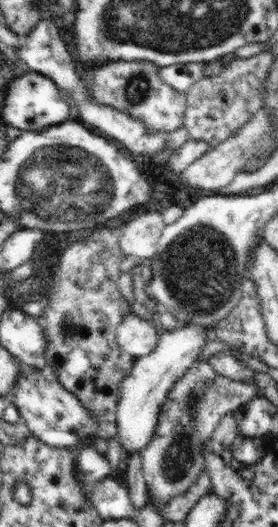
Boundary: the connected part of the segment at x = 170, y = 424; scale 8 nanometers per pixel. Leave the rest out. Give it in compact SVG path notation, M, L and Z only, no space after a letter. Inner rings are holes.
M197 360L168 391L164 405L160 407L154 435L140 453L147 496L154 509L185 494L205 471L204 447L208 445L222 418L234 414L250 399L262 396L256 384L232 381L227 375L217 372L209 362Z

